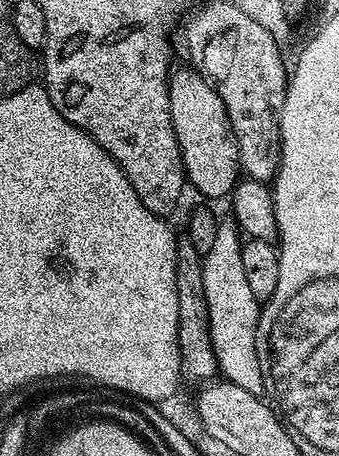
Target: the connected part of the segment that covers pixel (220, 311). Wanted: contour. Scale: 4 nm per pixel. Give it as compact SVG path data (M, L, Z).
M219 223L216 243L212 250L202 256L204 298L208 298L210 337L214 346L214 357L218 359L219 373L229 383L240 386L240 390L248 390L254 396L261 397L262 387L265 384L267 387L268 380L258 361L256 343L260 302L252 294L248 287L248 277L244 275L243 243L236 223Z

